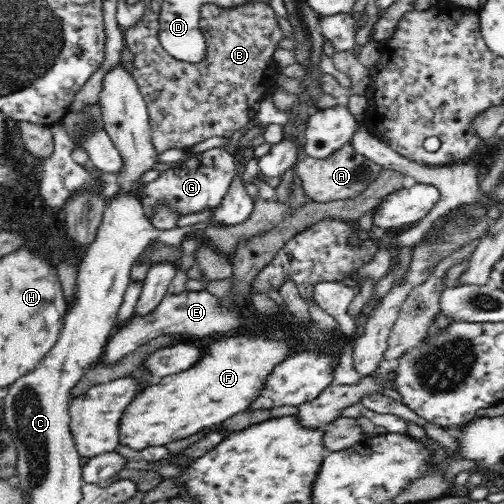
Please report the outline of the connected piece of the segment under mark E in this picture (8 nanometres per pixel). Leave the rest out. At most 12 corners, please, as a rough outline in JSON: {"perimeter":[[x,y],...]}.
{"perimeter":[[186,289],[115,330],[97,363],[116,366],[163,334],[241,330],[238,311]]}

